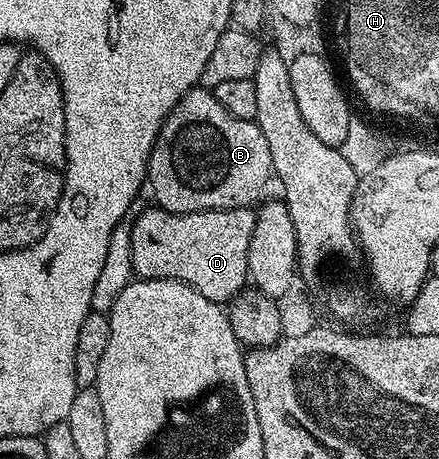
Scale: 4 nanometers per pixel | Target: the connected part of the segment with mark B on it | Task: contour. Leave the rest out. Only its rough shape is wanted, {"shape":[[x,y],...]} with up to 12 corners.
{"shape":[[186,92],[150,155],[166,212],[248,208],[272,180],[258,123]]}

